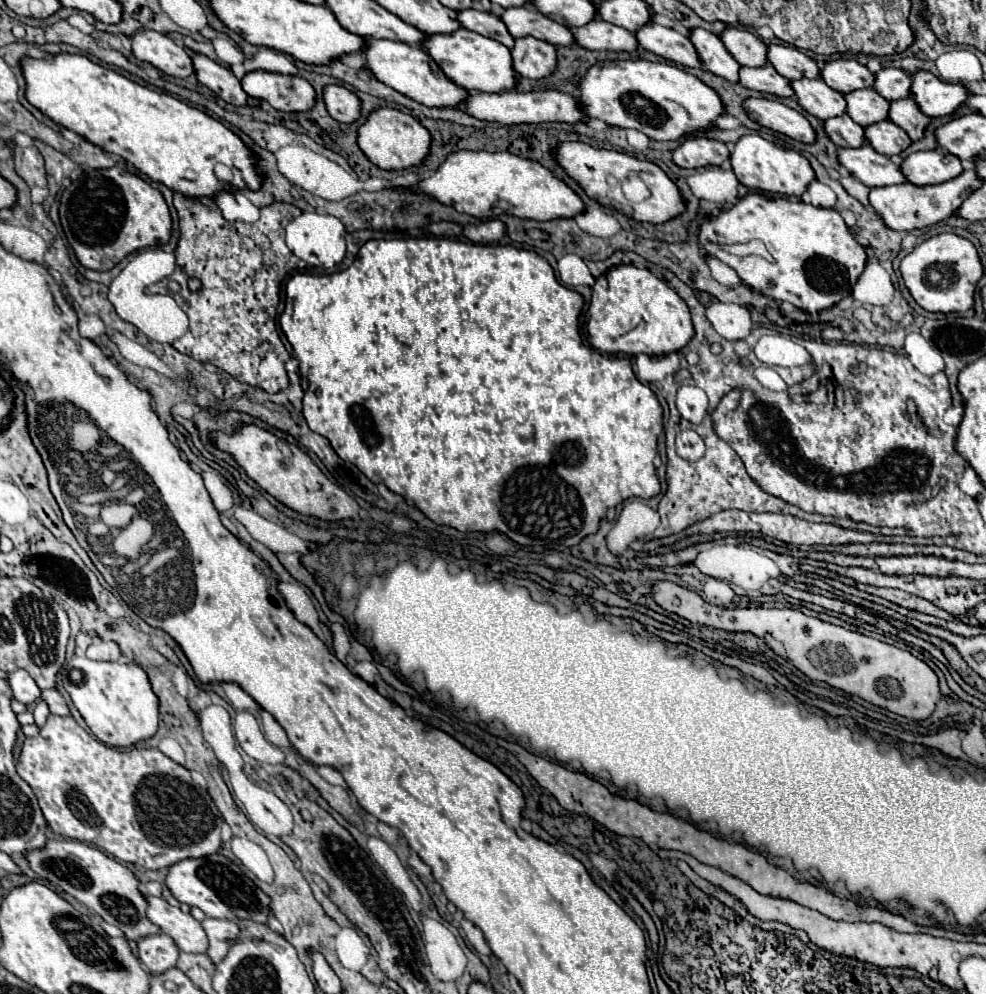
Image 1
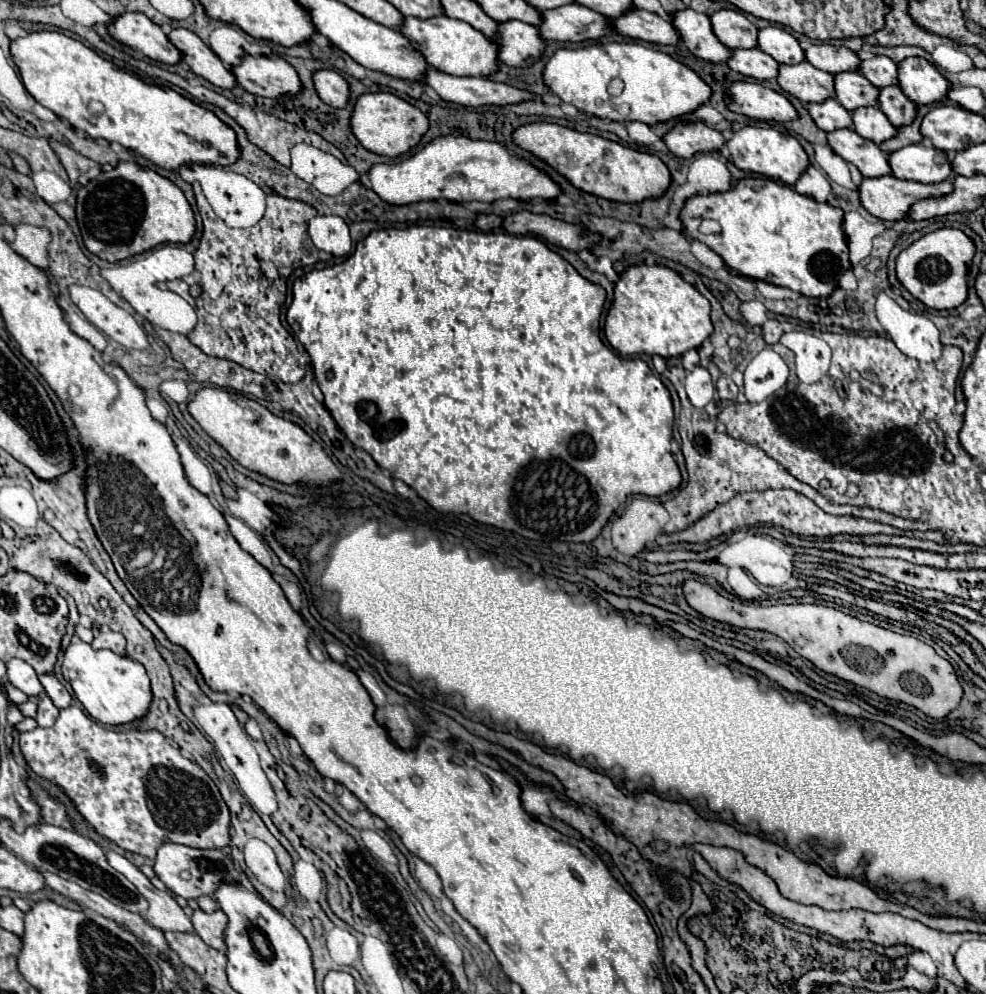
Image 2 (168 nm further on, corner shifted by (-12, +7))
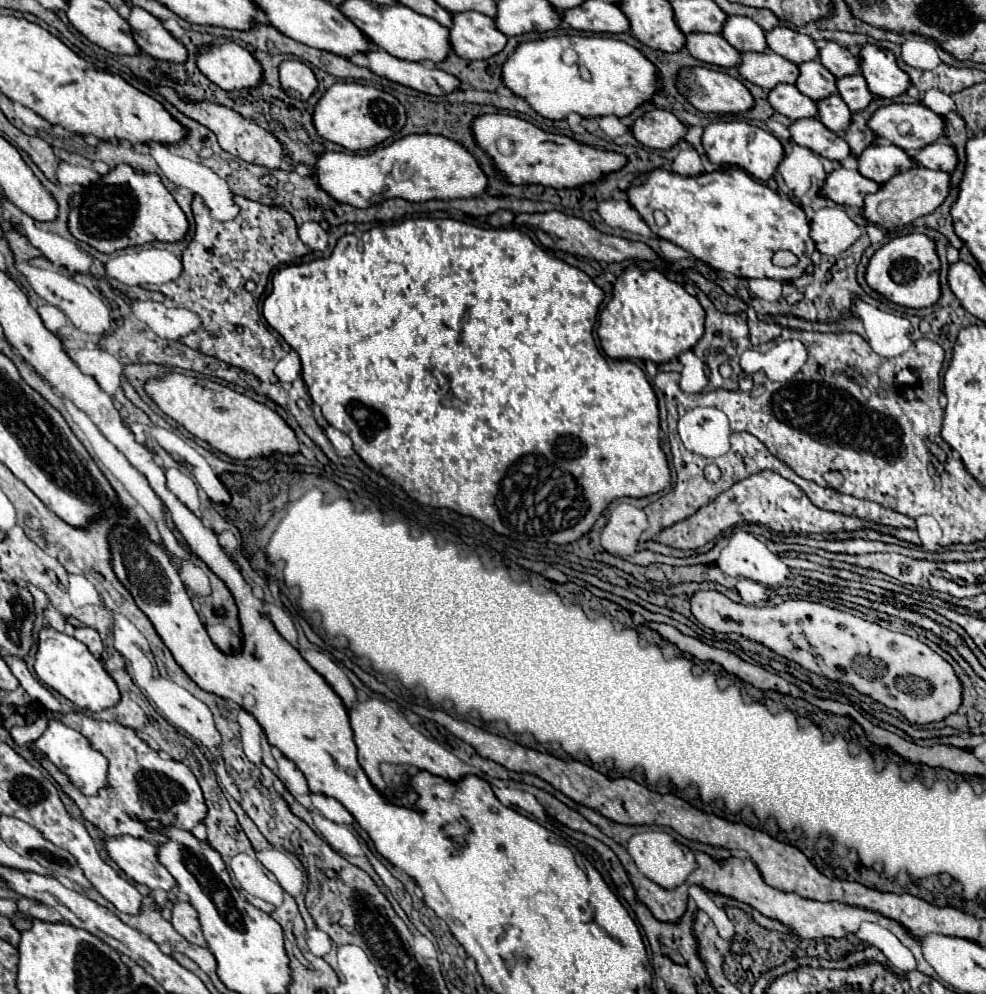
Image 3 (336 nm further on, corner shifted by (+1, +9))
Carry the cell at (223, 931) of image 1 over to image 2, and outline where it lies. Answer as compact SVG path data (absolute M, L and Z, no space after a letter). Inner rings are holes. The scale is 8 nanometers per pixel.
M218 907L212 913L204 913L204 911L194 911L192 915L192 923L196 933L202 937L202 941L206 941L210 947L218 949L218 951L226 951L226 943L224 943L224 931L228 925L228 917L226 913L222 913L222 909Z

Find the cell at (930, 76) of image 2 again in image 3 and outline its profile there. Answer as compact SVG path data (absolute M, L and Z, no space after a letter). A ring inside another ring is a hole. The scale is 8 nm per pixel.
M867 43L857 51L857 59L869 91L877 97L897 97L911 85L909 75L897 67L895 55L887 49Z

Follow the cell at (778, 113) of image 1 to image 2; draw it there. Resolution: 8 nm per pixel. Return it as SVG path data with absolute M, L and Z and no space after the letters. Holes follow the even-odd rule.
M738 81L728 89L728 107L760 121L796 121L794 105L778 91L758 83Z

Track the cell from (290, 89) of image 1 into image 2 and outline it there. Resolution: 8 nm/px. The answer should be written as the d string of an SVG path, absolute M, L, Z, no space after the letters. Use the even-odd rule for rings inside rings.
M246 55L240 65L232 69L242 89L260 97L298 97L302 81L298 71L278 55L252 57Z

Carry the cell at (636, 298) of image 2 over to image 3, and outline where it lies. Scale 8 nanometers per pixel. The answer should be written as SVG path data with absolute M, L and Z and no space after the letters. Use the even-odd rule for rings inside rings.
M629 269L625 271L613 285L613 299L611 303L601 311L599 315L599 343L607 357L611 359L641 359L641 361L653 361L657 365L667 363L671 359L677 359L681 353L693 349L693 345L703 337L703 321L705 311L699 305L699 301L689 295L683 285L669 281L659 271L641 271L641 269Z

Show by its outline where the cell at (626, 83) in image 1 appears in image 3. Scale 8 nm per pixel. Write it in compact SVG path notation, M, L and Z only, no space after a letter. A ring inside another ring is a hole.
M559 35L519 43L503 63L501 79L507 89L525 99L539 115L553 121L565 119L569 113L577 113L581 117L625 117L659 91L655 65L635 47L611 37ZM565 49L573 49L577 53L579 59L575 65L563 63L561 55ZM579 65L589 69L589 81L579 77Z

